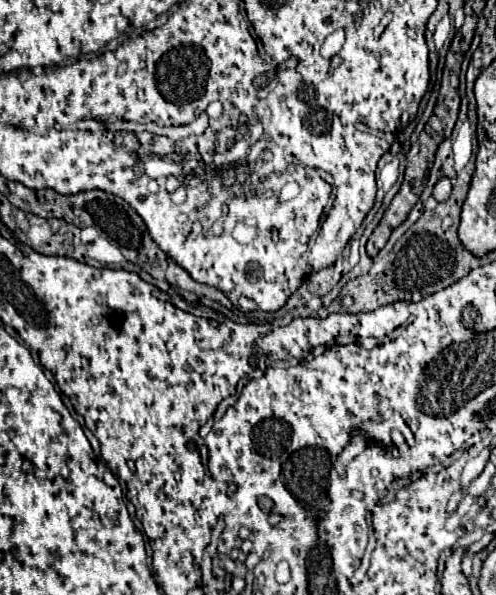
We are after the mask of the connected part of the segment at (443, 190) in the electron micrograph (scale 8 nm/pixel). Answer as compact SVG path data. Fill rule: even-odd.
M441 178L433 188L433 198L437 202L445 202L449 196L451 196L451 180L449 178Z

